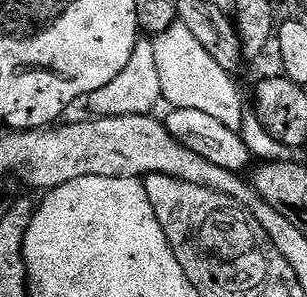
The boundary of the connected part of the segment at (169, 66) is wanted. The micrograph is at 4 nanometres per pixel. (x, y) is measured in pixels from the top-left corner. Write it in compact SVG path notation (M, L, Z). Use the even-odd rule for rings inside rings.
M174 25L156 36L151 45L155 49L155 65L159 68L161 97L166 104L169 102L170 108L199 109L199 113L208 113L215 121L227 125L227 129L240 132L247 107L241 104L241 91L234 76L224 71L219 61L195 41L191 29Z

